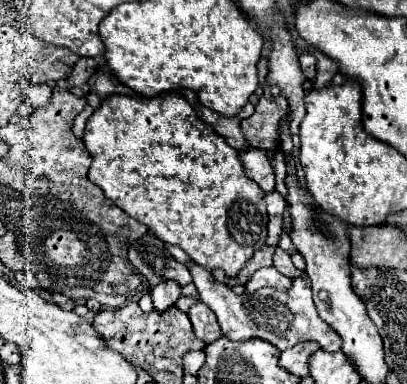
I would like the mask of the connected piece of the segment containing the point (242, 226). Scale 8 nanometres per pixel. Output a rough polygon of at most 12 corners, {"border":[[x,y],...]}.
{"border":[[180,93],[110,95],[88,179],[236,277],[268,213]]}

